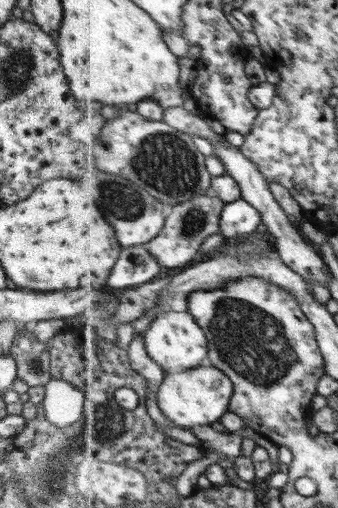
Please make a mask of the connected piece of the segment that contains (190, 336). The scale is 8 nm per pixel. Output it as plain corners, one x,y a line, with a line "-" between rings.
188,311
163,312
159,318
153,320
151,327
144,333
147,353
161,365
166,373
199,367
207,363
209,359
208,335
205,333
201,324
197,323

